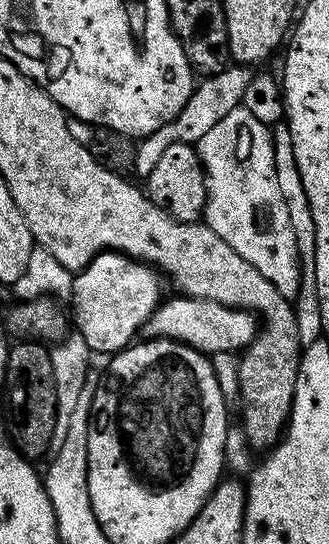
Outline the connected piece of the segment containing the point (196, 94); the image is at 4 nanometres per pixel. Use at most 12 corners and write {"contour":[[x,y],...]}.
{"contour":[[245,66],[222,67],[194,87],[183,110],[137,144],[148,178],[167,146],[196,145],[242,103]]}

